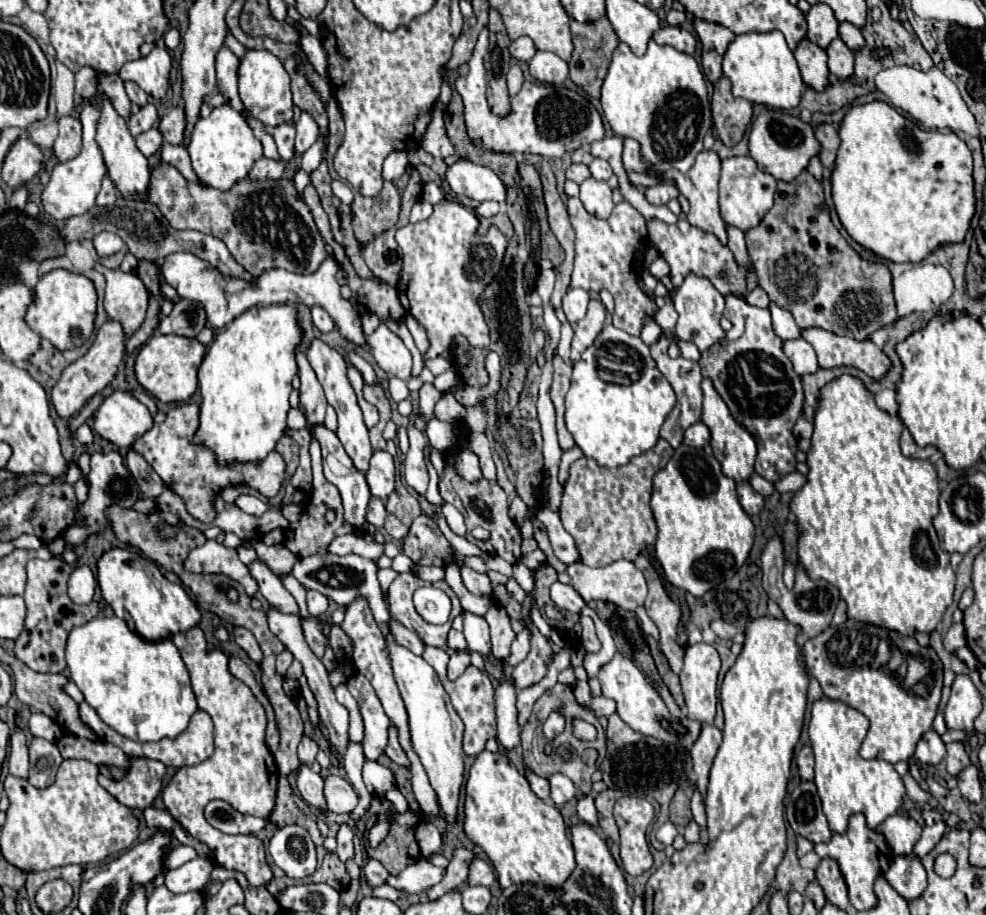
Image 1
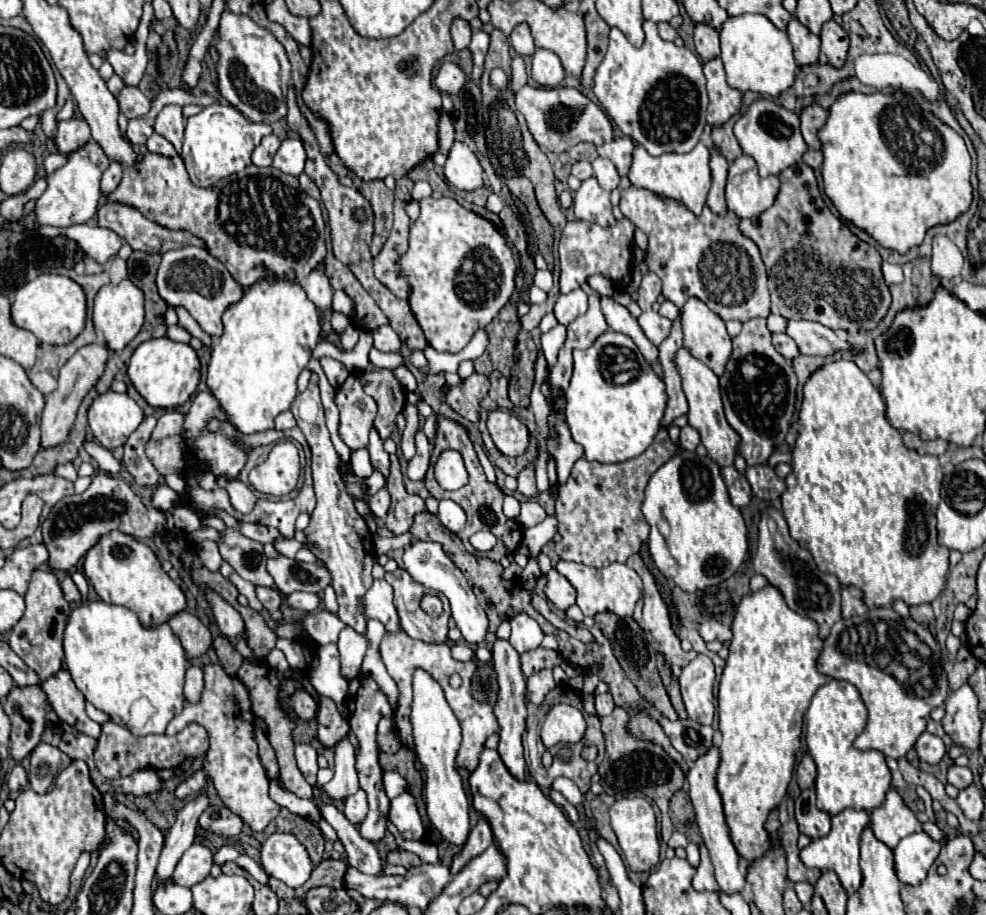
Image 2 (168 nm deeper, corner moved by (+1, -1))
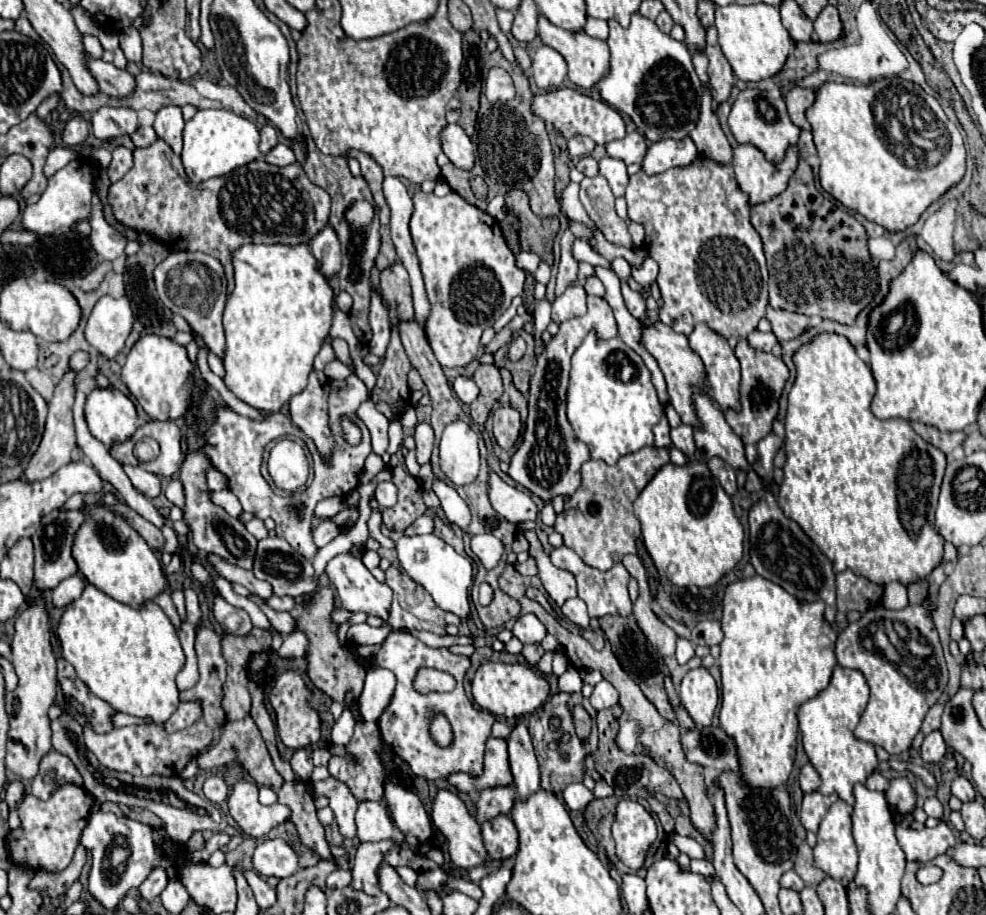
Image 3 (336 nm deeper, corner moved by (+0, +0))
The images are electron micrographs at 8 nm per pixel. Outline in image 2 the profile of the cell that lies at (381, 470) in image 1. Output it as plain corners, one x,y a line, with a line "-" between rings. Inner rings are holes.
376,429
370,431
370,445
368,445
368,451
370,451
370,463
376,471
380,471
384,477
390,475
390,461
388,461
388,453
384,451
382,447
382,439
378,437

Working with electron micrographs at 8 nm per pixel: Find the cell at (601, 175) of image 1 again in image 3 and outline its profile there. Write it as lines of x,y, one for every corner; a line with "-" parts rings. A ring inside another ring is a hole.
605,156
599,160
599,174
607,178
613,194
619,198
625,194
625,188
627,188
627,168
623,164
623,160
615,160
611,156

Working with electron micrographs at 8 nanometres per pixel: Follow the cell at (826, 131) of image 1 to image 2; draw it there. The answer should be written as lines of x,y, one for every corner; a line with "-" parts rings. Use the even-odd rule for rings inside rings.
810,105
800,115
800,121
802,121
802,137
804,137
806,145
810,149
814,149
814,151
820,151
822,149
822,143
818,139
818,131
826,123
826,119
828,119
828,111
822,109
820,105

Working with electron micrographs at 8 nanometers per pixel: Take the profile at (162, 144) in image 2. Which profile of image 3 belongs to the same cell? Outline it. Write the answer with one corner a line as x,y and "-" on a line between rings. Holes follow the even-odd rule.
139,126
129,138
133,140
135,146
149,146
149,144
153,144
157,140
157,134
155,134
155,130
151,126

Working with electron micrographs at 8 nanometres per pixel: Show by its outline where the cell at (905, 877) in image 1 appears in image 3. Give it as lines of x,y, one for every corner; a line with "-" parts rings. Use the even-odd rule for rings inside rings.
941,820
935,828
923,828
923,830
911,830
911,828
897,826
895,836
909,862
913,860
929,862
935,856
949,852
951,846
957,844
955,834
945,820

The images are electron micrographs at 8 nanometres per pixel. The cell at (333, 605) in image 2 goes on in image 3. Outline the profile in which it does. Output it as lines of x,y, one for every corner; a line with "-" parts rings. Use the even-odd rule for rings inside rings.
324,520
314,531
313,540
317,547
324,547
341,532
341,525
337,526
337,524
330,520

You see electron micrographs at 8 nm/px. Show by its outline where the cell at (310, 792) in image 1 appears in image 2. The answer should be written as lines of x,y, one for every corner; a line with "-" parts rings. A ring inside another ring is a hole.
314,797
312,801
318,805
322,819
326,819
334,827
334,831
338,833
338,839
344,843
346,853
348,853
348,863
362,873
380,875
382,863
380,863
380,855
378,855
374,843
364,839
356,831
356,827
344,817
344,813
336,809
336,805
332,805
330,801
326,801
322,797

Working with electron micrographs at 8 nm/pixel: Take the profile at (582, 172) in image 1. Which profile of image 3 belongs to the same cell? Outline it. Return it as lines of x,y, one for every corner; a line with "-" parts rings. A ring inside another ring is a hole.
583,156
577,162
577,170
583,172
585,176
597,176
599,174
599,166
597,166
597,160
593,156

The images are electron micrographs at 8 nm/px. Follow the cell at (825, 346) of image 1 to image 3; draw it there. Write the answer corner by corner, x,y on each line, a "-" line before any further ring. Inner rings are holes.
767,306
765,318
771,322
771,330
779,342
795,338
799,334
799,330
803,330
809,324
807,316
803,316
803,314
787,312
781,308
771,308
771,306

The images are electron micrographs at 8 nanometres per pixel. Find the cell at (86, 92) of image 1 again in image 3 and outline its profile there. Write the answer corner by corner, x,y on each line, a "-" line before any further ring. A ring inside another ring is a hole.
83,36
83,46
93,58
99,58
103,54
103,46
97,36

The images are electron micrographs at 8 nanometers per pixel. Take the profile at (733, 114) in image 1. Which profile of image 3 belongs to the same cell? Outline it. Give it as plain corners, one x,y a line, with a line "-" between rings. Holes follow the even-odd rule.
715,26
707,28
705,52
707,52
707,58
709,58
707,74
709,74
709,82
711,82
711,88
713,88
713,98
715,98
715,102
725,102
729,98
731,86
735,84
735,76
733,76
733,70
731,70
727,58
723,56
723,52
719,48

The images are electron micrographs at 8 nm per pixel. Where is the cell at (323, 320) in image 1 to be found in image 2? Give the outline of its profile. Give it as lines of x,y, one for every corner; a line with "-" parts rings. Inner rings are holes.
322,263
306,277
304,291
320,311
332,309
332,285
330,285
328,277
322,273

